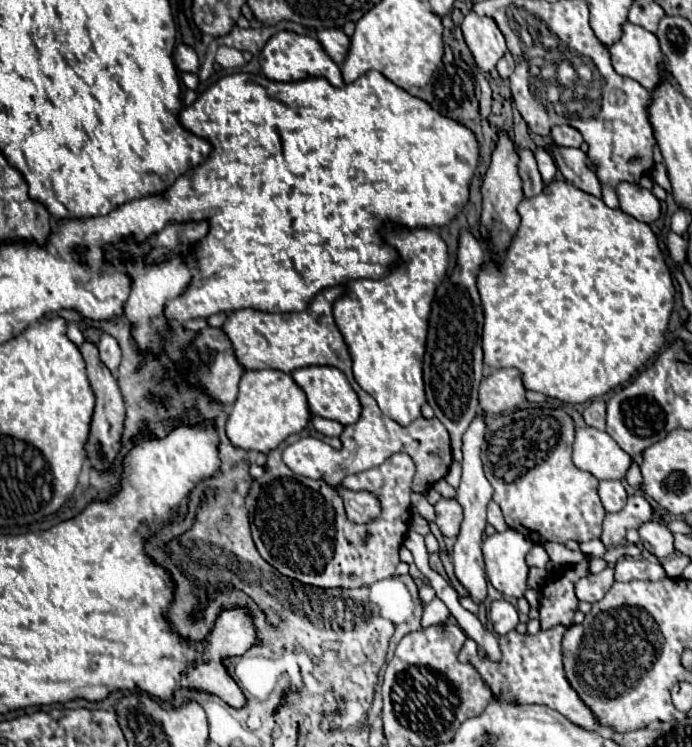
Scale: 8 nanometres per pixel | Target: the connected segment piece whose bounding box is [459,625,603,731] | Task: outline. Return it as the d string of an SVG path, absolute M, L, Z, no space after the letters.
M555 625L551 629L539 631L537 635L519 633L513 629L499 639L501 653L503 653L499 661L491 661L489 657L479 657L475 641L467 639L459 651L459 659L461 663L469 663L479 671L481 679L489 685L495 699L505 703L507 701L517 703L517 705L545 705L565 715L571 723L587 731L597 731L603 725L597 723L597 717L593 715L593 711L589 711L589 707L581 703L581 697L577 695L577 691L569 687L569 679L565 679L563 657L561 657L561 639L565 631L567 631L565 625Z

